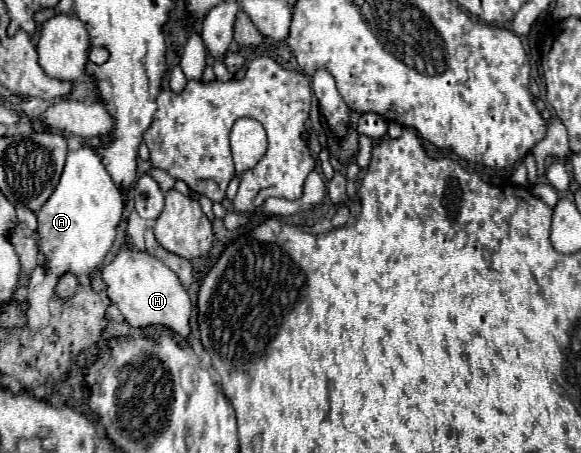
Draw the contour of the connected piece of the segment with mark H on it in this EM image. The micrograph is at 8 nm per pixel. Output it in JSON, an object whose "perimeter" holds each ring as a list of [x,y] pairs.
{"perimeter":[[[121,248],[115,260],[109,266],[101,268],[101,278],[107,284],[107,296],[123,312],[127,324],[137,328],[155,324],[165,326],[183,338],[189,336],[191,298],[177,274],[171,268],[167,268],[161,260],[149,256],[147,252]]]}

